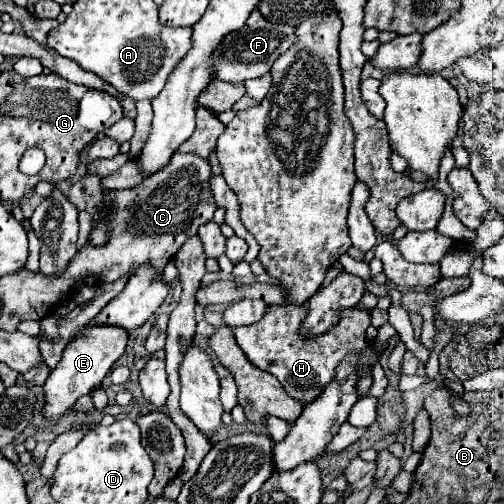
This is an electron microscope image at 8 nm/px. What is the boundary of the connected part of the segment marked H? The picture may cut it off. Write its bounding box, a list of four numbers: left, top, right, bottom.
[234,305,370,405]

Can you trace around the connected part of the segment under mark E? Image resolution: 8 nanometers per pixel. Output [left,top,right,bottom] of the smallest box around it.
[44,325,128,419]

